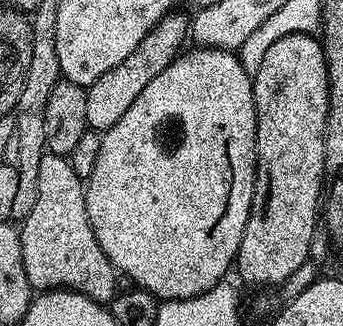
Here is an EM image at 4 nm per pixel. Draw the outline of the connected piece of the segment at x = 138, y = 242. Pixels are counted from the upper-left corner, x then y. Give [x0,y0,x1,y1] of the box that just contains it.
[84,48,256,300]

